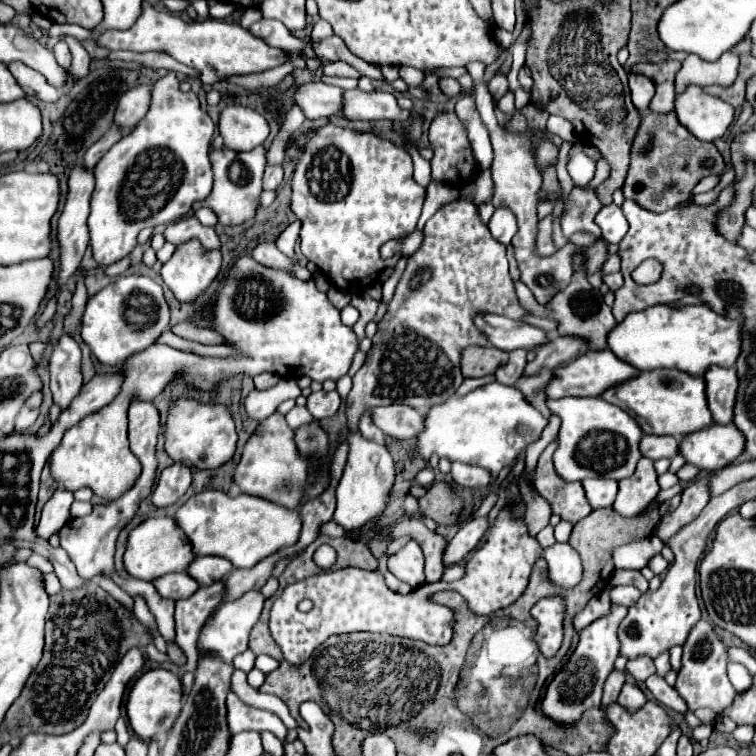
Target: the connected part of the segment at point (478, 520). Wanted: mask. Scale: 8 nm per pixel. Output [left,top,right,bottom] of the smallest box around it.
[444,517,488,567]

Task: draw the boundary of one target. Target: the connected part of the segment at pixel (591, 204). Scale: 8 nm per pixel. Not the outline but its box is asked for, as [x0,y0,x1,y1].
[556,185,604,239]

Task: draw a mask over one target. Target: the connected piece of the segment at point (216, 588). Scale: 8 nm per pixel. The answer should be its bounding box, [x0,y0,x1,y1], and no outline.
[176,581,224,678]

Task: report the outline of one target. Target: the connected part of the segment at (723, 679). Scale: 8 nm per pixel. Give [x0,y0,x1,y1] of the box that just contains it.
[676,619,736,713]

